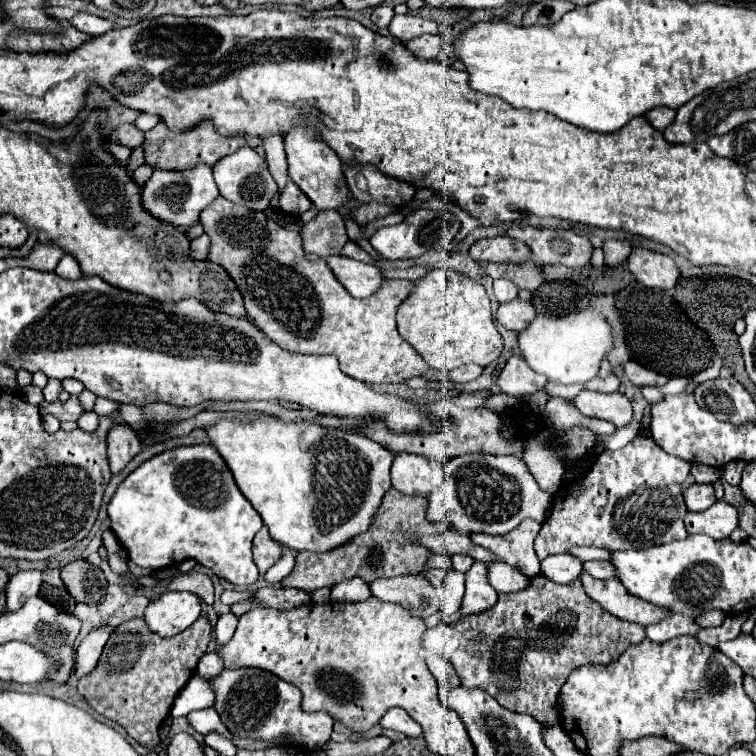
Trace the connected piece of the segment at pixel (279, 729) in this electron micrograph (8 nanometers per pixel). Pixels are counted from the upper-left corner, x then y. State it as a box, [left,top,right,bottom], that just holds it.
[214,668,334,750]

